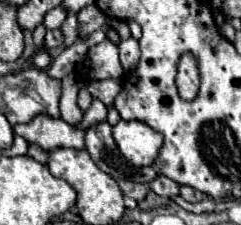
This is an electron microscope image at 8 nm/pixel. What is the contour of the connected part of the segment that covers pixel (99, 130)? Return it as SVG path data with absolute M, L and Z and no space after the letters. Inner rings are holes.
M98 122L86 128L86 150L96 162L96 166L116 180L128 178L128 180L148 184L156 176L156 170L152 166L134 168L120 156L118 146L114 144L112 126L108 122Z

